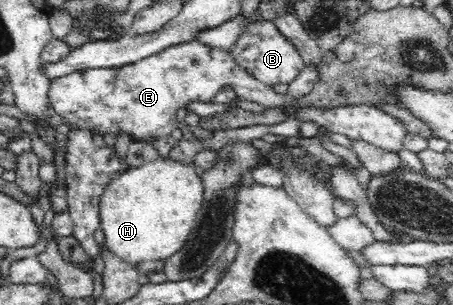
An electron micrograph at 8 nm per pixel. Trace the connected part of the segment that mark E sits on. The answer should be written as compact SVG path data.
M197 40L168 46L152 56L146 56L138 62L121 67L71 72L51 81L48 95L52 109L66 121L70 131L73 129L95 130L102 137L106 133L116 137L119 132L123 132L133 142L152 143L155 139L172 135L178 125L176 112L180 108L186 108L187 104L192 102L208 103L222 88L232 88L238 97L256 102L265 109L284 109L293 102L287 94L279 94L273 90L272 86L254 79L249 72L238 65L230 52L206 46Z

